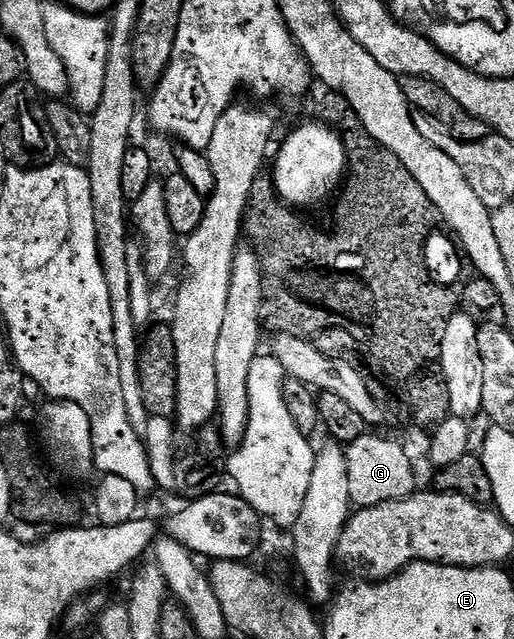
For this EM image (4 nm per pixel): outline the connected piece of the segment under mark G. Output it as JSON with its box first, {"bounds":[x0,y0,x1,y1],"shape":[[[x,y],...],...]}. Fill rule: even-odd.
{"bounds":[345,433,417,508],"shape":[[[368,433],[357,441],[346,444],[345,450],[349,469],[349,497],[356,508],[381,505],[385,501],[397,501],[415,494],[417,472],[401,444]]]}

